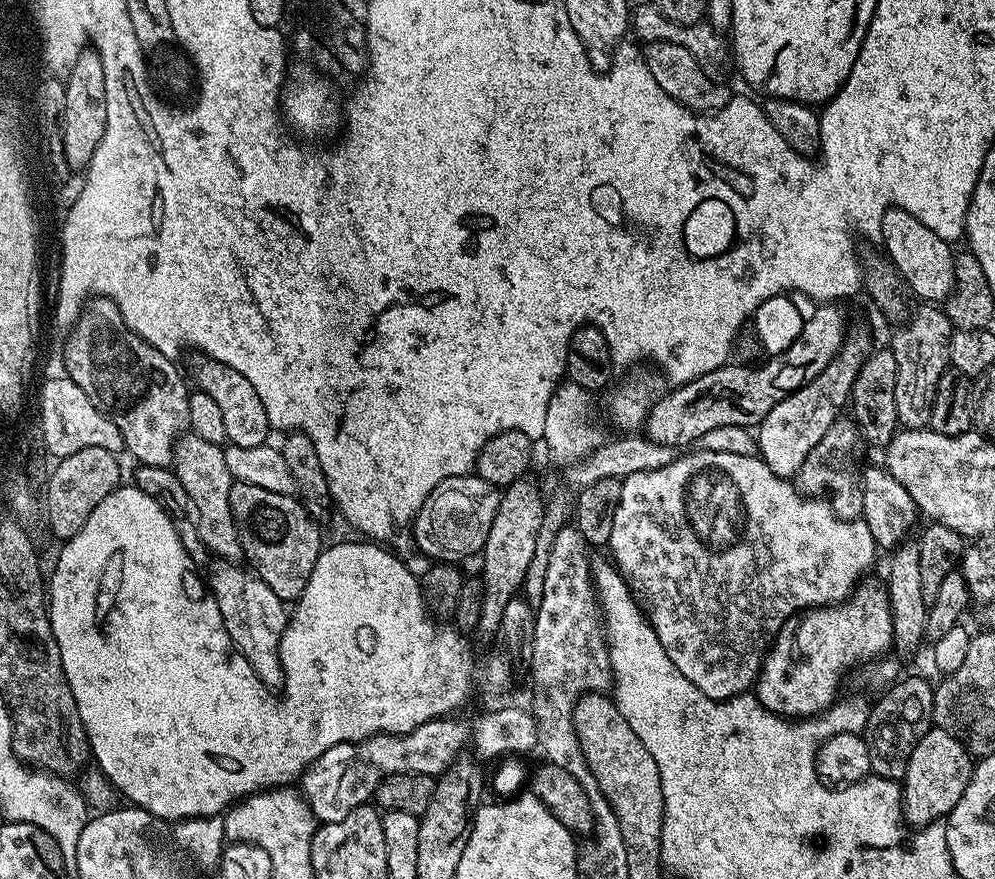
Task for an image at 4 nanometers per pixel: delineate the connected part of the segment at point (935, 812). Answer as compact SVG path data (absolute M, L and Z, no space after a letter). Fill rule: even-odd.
M938 727L929 728L926 735L914 746L906 774L902 781L902 807L905 825L919 830L927 824L943 821L952 813L952 807L962 798L972 777L974 757L956 736Z

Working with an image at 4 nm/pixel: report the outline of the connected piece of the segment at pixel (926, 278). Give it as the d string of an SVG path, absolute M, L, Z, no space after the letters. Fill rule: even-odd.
M888 208L878 221L880 236L884 239L883 251L891 260L907 291L917 296L920 302L943 302L948 299L954 286L954 248L949 241L938 238L930 226L918 222L914 214L901 208Z

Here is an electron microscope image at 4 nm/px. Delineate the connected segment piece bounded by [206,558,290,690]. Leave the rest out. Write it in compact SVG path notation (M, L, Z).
M216 558L211 561L211 568L206 584L216 599L216 609L222 614L224 631L231 638L233 649L250 662L250 666L254 666L254 674L258 674L266 687L283 689L280 643L290 615L285 601L280 600L278 594L274 594L274 590L270 590L270 586L266 586L266 582L262 582L255 571L249 570L243 563Z

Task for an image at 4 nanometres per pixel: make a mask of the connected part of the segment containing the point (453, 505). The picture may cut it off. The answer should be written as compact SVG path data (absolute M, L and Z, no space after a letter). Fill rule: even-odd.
M461 474L438 482L416 513L415 547L421 548L432 562L460 562L463 556L483 553L499 510L501 493L497 485L475 474Z

